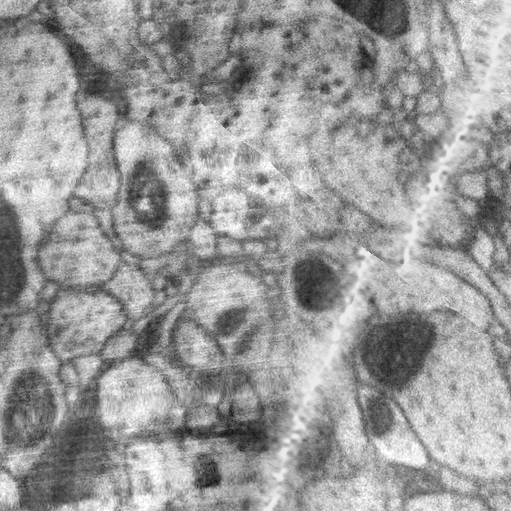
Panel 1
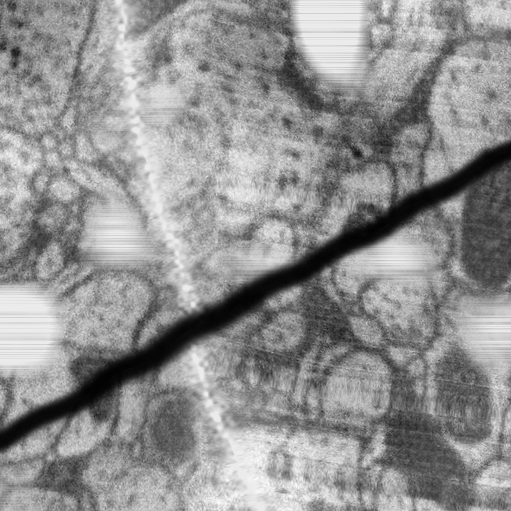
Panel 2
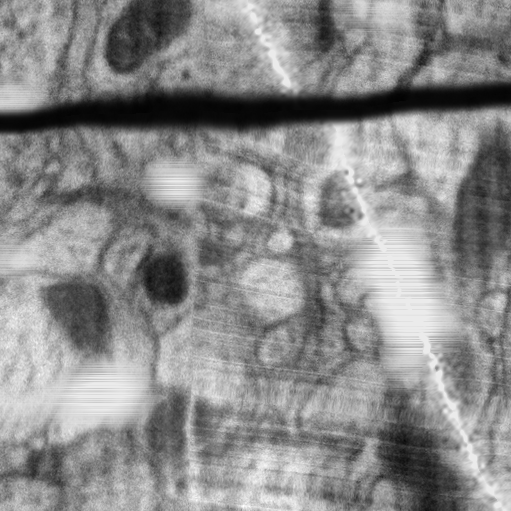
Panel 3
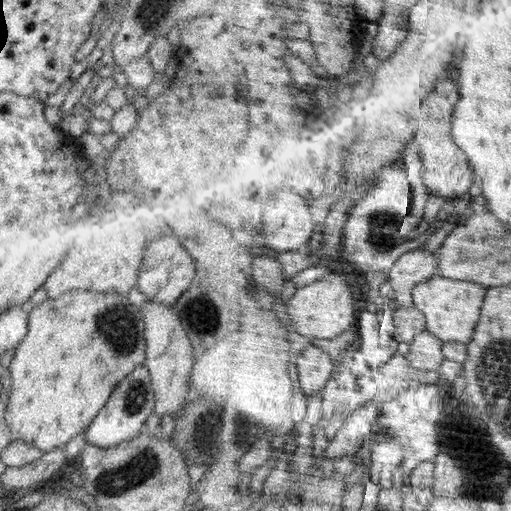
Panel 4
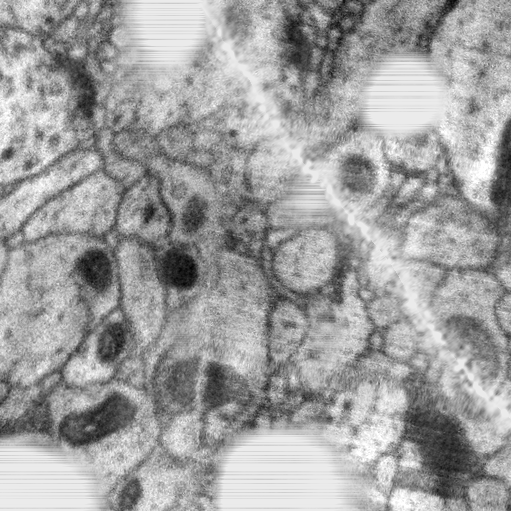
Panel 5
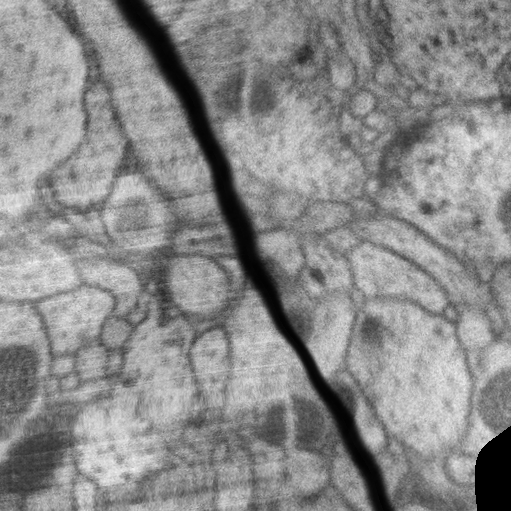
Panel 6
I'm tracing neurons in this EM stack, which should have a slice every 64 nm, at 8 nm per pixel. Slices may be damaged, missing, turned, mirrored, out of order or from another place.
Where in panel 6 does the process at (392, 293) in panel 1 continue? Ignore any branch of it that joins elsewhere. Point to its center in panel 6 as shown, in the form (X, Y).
(377, 273)

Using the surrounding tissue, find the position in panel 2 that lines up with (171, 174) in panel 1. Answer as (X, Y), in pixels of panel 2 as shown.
(338, 207)

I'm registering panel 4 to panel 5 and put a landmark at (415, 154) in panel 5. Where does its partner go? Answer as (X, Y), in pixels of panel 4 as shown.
(451, 176)

